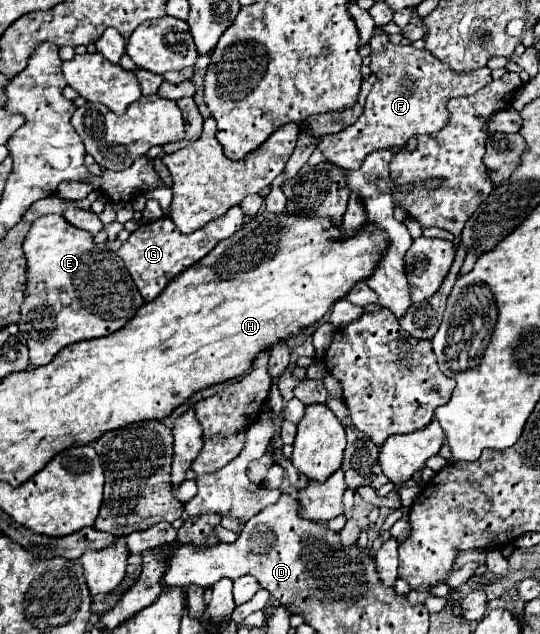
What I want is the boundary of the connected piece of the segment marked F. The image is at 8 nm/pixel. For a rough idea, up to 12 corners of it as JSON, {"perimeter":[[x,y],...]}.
{"perimeter":[[373,35],[363,117],[321,137],[351,171],[449,121],[489,67],[457,73],[427,49]]}

